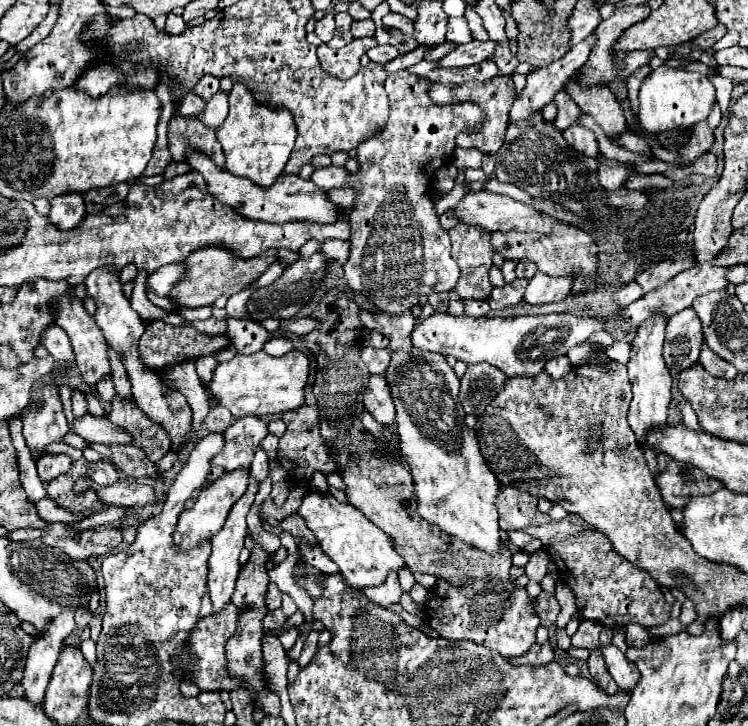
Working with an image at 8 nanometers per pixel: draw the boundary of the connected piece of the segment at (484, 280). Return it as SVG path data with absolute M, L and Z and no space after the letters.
M457 224L449 230L453 260L461 268L461 278L455 286L457 294L467 300L487 300L493 284L489 284L489 268L491 268L491 234L485 228L477 228L471 224Z

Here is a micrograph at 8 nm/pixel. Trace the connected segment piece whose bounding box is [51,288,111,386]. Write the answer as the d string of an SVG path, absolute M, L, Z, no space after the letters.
M69 288L67 294L61 294L61 296L51 300L51 312L53 312L55 324L61 326L67 332L67 336L71 338L71 346L73 346L73 352L75 352L75 362L77 362L77 368L79 368L83 380L87 384L95 386L101 378L111 376L111 362L109 362L109 354L107 354L105 336L101 336L101 330L97 328L93 316L87 314L87 310L83 308L83 302L75 296L73 288Z

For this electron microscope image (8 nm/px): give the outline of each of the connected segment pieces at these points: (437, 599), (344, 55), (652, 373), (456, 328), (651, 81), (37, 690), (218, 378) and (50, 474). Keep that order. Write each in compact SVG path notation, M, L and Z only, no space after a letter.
M475 578L473 584L463 587L438 579L437 586L428 594L427 624L445 640L473 640L499 652L503 658L515 658L535 644L535 632L541 622L533 604L535 598L527 594L525 586L511 584L511 590L507 590L497 578Z
M355 38L351 44L343 46L339 50L333 50L327 44L321 44L317 48L317 56L319 56L323 70L329 72L329 76L347 80L359 70L361 56L373 46L377 46L375 38Z
M653 312L653 316L639 324L637 336L631 342L631 360L627 362L629 380L633 386L633 400L629 408L629 426L635 436L641 440L645 436L645 428L657 428L657 424L665 424L667 406L671 402L671 374L663 362L663 340L665 340L667 318L661 312Z
M435 312L417 322L411 332L411 344L429 352L441 352L467 364L487 362L499 368L505 376L537 374L545 368L547 360L567 354L569 348L583 344L591 332L601 330L605 320L577 318L571 314L547 314L547 316L519 316L519 318L473 318L451 316L447 312Z
M663 64L651 70L651 74L641 84L639 120L649 134L661 134L673 128L687 130L709 116L713 102L715 102L715 88L705 76L695 72L685 72L679 68L669 68Z
M61 612L59 616L53 618L45 634L31 644L25 670L23 670L23 680L21 680L25 688L25 698L31 704L35 706L43 704L43 696L45 696L51 672L55 668L57 656L61 652L61 644L73 630L75 630L75 614Z
M263 350L243 356L237 354L229 362L219 362L209 382L203 382L211 400L229 408L233 418L245 416L273 416L303 404L303 390L309 378L309 358L303 352L291 350L285 356L273 358Z
M45 454L37 460L37 470L39 470L39 478L41 482L51 482L53 478L65 474L71 466L71 458L65 454Z

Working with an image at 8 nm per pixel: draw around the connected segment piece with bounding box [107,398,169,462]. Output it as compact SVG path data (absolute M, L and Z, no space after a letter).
M115 398L107 418L119 428L127 430L133 438L133 446L143 450L151 462L159 462L169 452L169 438L165 436L163 428L157 428L157 424L153 424L145 414L141 414L133 400L127 402Z

